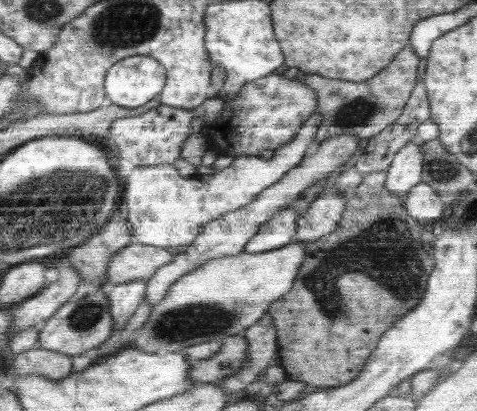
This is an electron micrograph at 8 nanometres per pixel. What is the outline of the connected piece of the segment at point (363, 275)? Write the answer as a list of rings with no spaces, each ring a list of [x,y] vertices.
[[[377,171],[365,175],[362,183],[355,187],[346,198],[346,207],[336,229],[327,235],[323,235],[320,239],[304,245],[306,253],[304,255],[304,265],[301,266],[300,273],[297,274],[297,279],[293,282],[292,289],[284,297],[273,302],[267,311],[267,314],[272,317],[274,327],[276,328],[278,355],[281,357],[281,365],[285,373],[291,380],[306,383],[310,390],[317,387],[339,387],[357,378],[357,375],[367,365],[368,359],[375,353],[375,349],[379,345],[380,339],[385,335],[385,332],[387,332],[389,327],[393,326],[393,323],[407,315],[409,310],[413,310],[419,304],[428,287],[429,278],[433,273],[433,253],[427,255],[427,251],[423,249],[423,245],[421,245],[421,227],[417,225],[418,221],[415,221],[413,216],[408,215],[405,199],[399,198],[386,189],[387,178],[388,172],[385,171]]]

